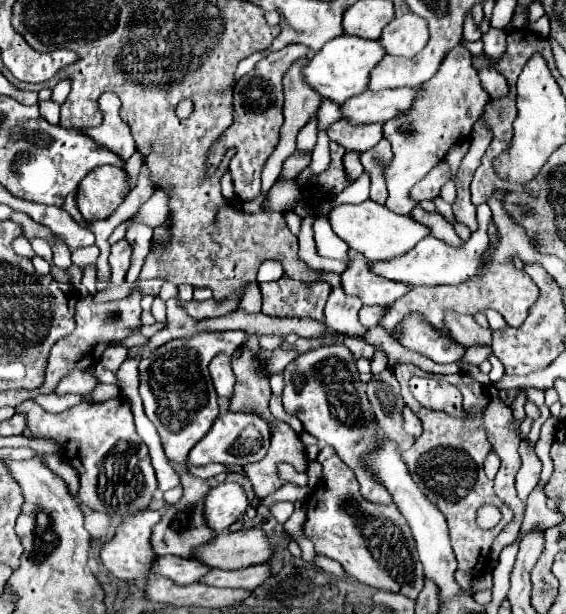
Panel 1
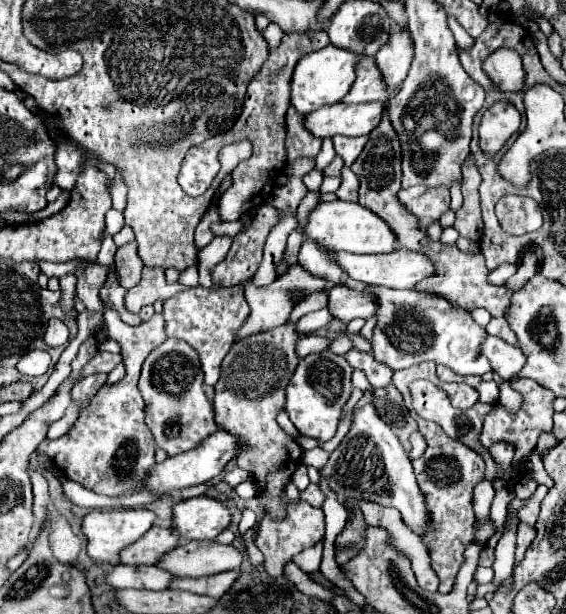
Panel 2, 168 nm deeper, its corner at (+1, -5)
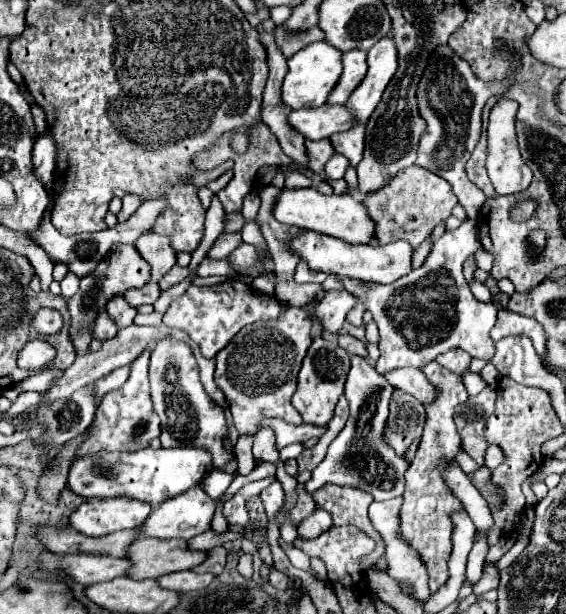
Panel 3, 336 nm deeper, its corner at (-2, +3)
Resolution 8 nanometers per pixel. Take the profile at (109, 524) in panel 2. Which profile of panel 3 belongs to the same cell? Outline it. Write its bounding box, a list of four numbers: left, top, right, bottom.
[70,499,152,537]

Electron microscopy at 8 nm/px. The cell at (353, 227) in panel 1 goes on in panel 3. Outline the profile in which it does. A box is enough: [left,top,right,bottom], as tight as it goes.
[274,187,376,243]

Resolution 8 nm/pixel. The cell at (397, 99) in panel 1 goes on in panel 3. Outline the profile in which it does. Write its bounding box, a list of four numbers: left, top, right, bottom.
[288,105,354,141]

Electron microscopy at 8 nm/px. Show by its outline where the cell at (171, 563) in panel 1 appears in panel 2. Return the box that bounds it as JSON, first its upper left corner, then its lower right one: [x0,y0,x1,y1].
[107,565,171,589]

